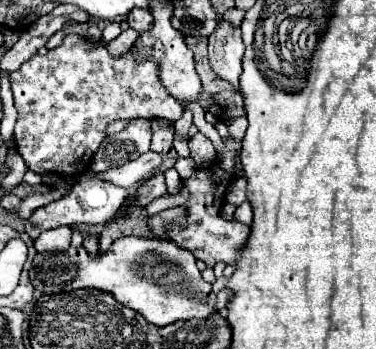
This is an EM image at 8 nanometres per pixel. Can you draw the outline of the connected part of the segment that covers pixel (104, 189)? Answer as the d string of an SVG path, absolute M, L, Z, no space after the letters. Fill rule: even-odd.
M87 174L73 184L71 192L65 198L35 210L31 214L31 218L25 220L25 232L35 240L41 232L51 230L51 228L59 228L59 226L73 226L73 224L81 224L81 222L85 222L85 224L107 224L109 218L115 218L115 214L119 212L119 208L127 196L129 196L129 192L125 188L97 180L95 176Z

